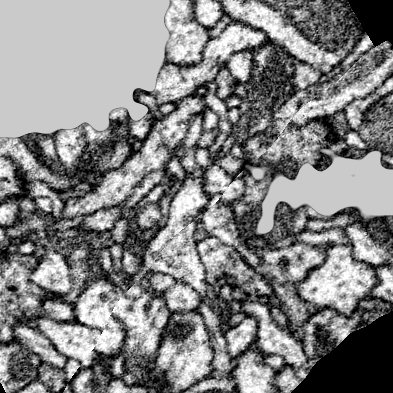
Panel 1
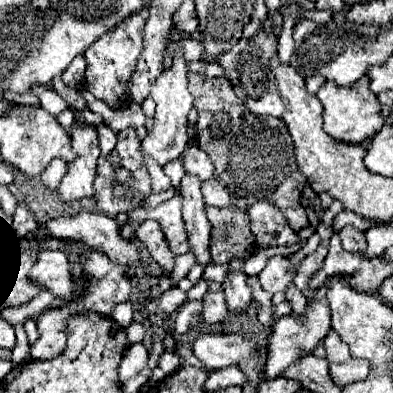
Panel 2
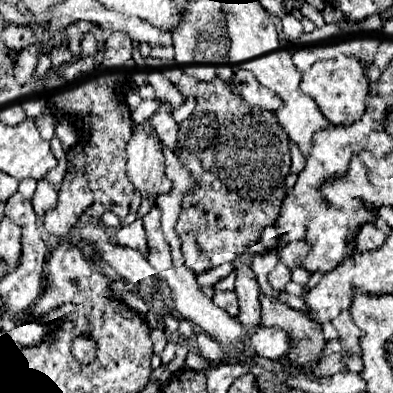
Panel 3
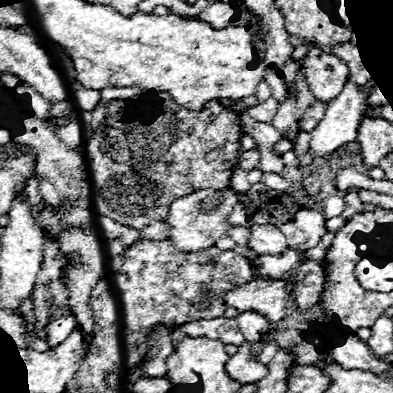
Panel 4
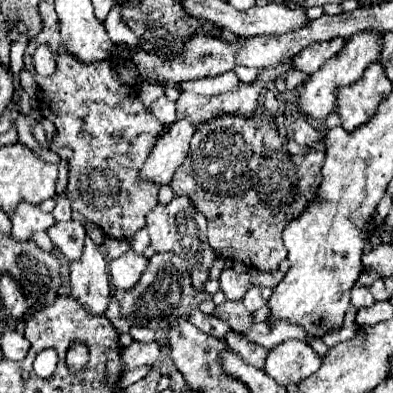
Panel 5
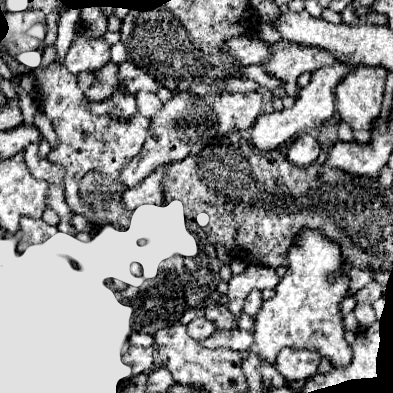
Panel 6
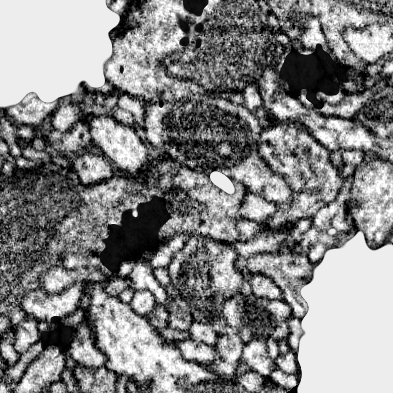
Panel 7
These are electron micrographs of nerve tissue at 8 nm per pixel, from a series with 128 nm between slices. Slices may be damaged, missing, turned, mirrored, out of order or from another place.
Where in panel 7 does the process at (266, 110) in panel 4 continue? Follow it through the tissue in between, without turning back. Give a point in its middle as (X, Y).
(143, 303)

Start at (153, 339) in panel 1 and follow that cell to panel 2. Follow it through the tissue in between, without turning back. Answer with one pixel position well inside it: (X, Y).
(282, 308)

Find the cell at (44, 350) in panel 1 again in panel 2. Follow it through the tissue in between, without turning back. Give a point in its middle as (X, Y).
(275, 389)

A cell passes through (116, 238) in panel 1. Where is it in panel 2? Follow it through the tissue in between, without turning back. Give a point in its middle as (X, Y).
(200, 288)

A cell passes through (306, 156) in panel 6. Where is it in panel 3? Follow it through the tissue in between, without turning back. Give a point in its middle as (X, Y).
(248, 87)

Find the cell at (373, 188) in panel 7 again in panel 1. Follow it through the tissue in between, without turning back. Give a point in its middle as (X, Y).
(176, 33)

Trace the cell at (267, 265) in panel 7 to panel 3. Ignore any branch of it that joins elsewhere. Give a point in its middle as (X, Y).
(45, 198)

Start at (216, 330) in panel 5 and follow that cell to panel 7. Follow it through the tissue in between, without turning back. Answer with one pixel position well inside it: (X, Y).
(203, 334)

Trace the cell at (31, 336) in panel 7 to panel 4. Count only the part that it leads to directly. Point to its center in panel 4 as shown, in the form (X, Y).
(220, 13)

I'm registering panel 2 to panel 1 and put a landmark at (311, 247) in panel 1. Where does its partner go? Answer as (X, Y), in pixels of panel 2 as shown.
(298, 128)

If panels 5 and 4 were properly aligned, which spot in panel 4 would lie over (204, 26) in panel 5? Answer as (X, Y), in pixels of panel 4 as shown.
(40, 231)

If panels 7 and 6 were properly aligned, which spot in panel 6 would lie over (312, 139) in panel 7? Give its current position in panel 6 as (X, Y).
(80, 139)

